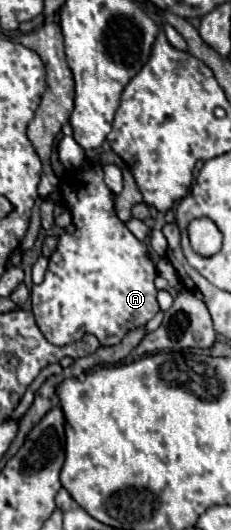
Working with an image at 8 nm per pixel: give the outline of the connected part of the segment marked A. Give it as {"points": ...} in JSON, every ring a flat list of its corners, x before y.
{"points":[[101,166,65,180,61,198,67,202,77,230,59,236,45,280,31,290,37,326,57,346,71,344,85,332,95,334,103,346,119,344,129,330,145,326,159,312,153,284,157,270,147,256,149,248,115,216,113,194,103,182]]}

